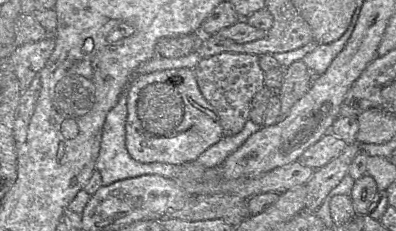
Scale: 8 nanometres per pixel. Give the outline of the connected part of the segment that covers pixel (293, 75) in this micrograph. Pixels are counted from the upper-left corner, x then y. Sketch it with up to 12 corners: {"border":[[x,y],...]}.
{"border":[[303,60],[283,69],[277,95],[279,121],[309,90],[312,73]]}

